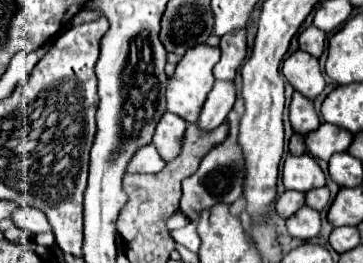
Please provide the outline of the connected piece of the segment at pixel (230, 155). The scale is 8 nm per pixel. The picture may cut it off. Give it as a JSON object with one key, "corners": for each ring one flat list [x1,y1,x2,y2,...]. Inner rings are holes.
{"corners":[[238,95,234,103,234,111,228,115,230,123,230,133,228,139,220,145,216,145,200,163,198,171,184,179,182,183,182,201,180,201,180,211,188,219,198,219,202,209,208,209,216,203,234,203,242,195,242,185,244,185,244,155,238,145,238,127,240,127,240,117,244,115,244,101]]}

